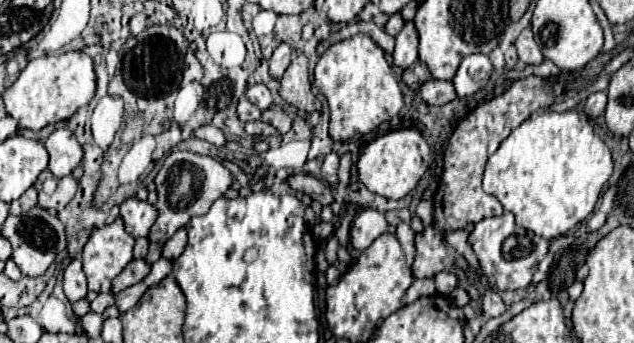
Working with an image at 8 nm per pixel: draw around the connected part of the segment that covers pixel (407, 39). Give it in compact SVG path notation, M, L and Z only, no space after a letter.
M405 23L405 27L399 31L399 35L395 37L395 65L401 69L407 69L409 65L413 65L417 61L417 29L413 23Z

